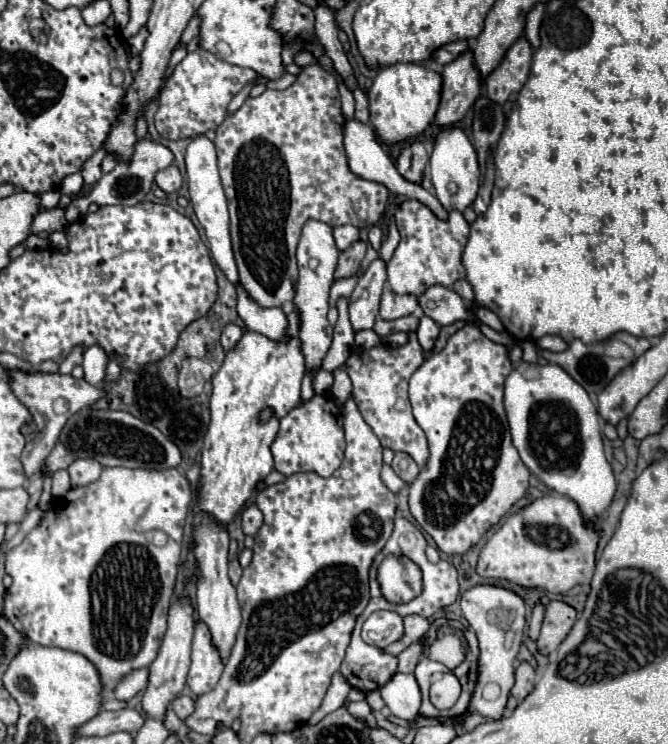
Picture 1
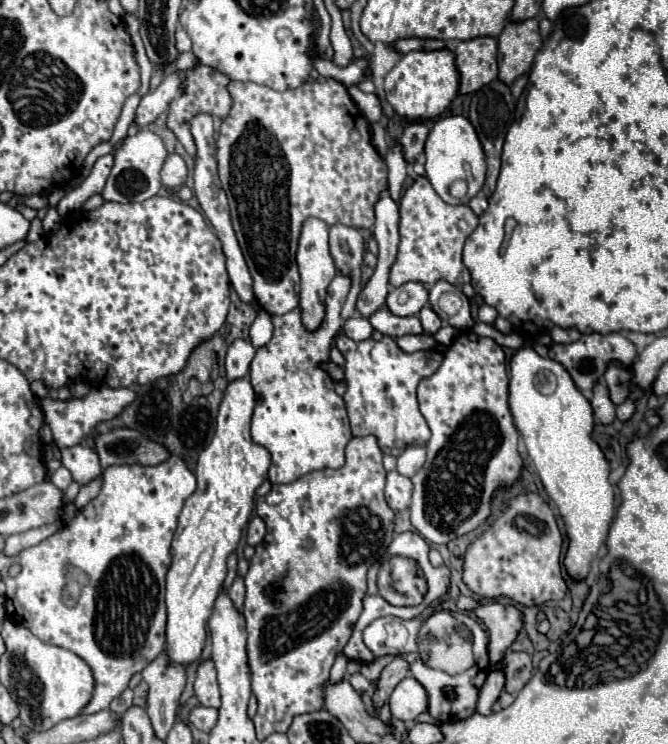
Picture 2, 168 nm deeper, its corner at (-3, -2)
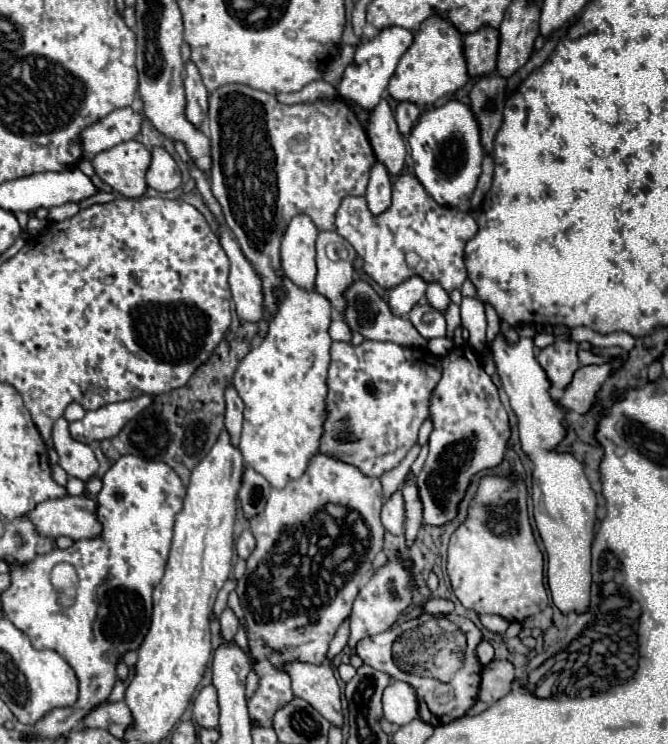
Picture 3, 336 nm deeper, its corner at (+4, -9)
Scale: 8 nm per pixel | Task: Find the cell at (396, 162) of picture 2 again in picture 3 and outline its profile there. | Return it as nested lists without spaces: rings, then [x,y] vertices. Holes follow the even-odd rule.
[[[383,99],[375,111],[371,113],[371,121],[367,125],[369,141],[379,161],[383,161],[391,175],[397,175],[405,163],[405,139],[397,129],[395,115],[387,99]]]

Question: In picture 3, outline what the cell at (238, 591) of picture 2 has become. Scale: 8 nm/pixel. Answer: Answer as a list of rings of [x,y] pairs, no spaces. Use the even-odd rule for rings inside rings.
[[[227,607],[227,609],[223,611],[219,623],[221,623],[221,635],[223,635],[223,639],[225,639],[227,643],[231,643],[233,637],[235,637],[235,633],[237,633],[237,629],[239,629],[239,619],[237,619],[235,613]]]

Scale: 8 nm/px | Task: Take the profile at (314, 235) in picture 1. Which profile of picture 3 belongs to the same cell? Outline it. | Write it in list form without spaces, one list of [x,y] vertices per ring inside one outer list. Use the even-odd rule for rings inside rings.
[[[295,215],[281,239],[281,269],[299,287],[315,287],[315,237],[317,227],[309,215]]]

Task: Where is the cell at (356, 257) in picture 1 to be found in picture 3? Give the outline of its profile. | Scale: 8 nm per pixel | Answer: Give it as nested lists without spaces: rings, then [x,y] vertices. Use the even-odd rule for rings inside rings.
[[[287,277],[281,279],[281,285],[287,289],[287,299],[279,305],[265,339],[245,355],[233,377],[233,387],[245,403],[239,451],[245,463],[261,473],[275,489],[283,489],[289,481],[299,479],[307,469],[307,461],[317,453],[319,433],[323,433],[323,401],[327,395],[325,379],[331,347],[331,337],[327,333],[331,323],[329,301],[315,291],[297,287]]]

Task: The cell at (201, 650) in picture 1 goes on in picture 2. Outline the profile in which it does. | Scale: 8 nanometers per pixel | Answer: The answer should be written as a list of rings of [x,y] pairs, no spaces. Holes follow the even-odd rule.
[[[202,660],[196,670],[196,682],[194,682],[194,692],[200,700],[202,706],[212,706],[220,708],[220,690],[216,682],[216,668],[212,660]]]

